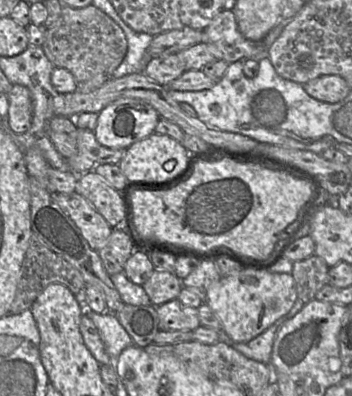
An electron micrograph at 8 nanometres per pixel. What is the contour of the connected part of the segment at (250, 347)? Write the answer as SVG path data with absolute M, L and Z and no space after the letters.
M297 299L292 309L284 316L276 320L269 328L252 340L244 343L233 341L223 330L217 331L220 342L232 347L244 356L269 364L272 354L273 342L278 329L290 318L296 315L305 305Z

